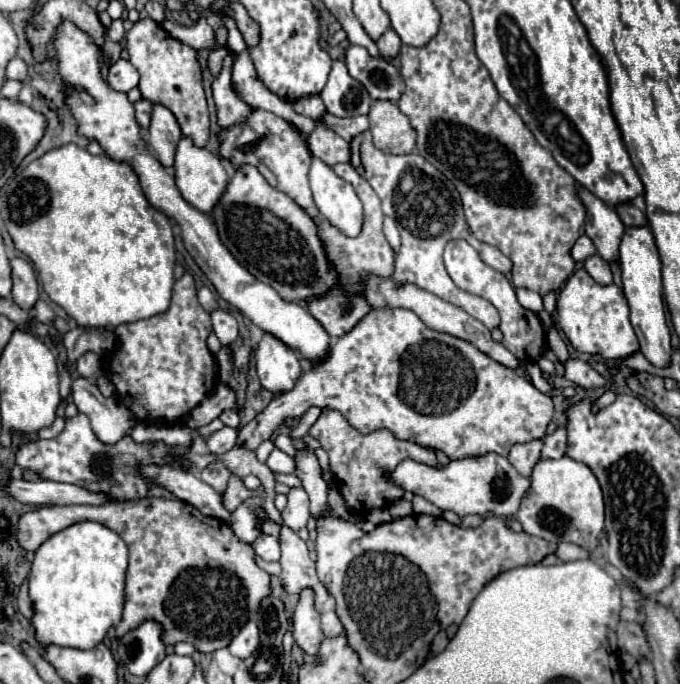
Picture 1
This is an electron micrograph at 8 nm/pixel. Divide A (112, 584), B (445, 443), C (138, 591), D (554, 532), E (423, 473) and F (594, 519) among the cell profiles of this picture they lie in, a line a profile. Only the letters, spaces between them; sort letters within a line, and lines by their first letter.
A
B
C
D F
E

